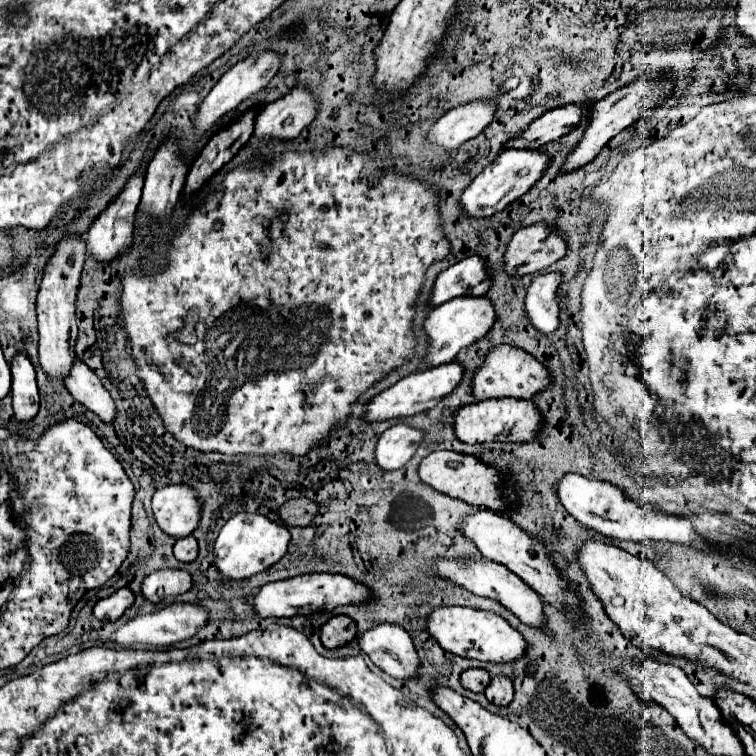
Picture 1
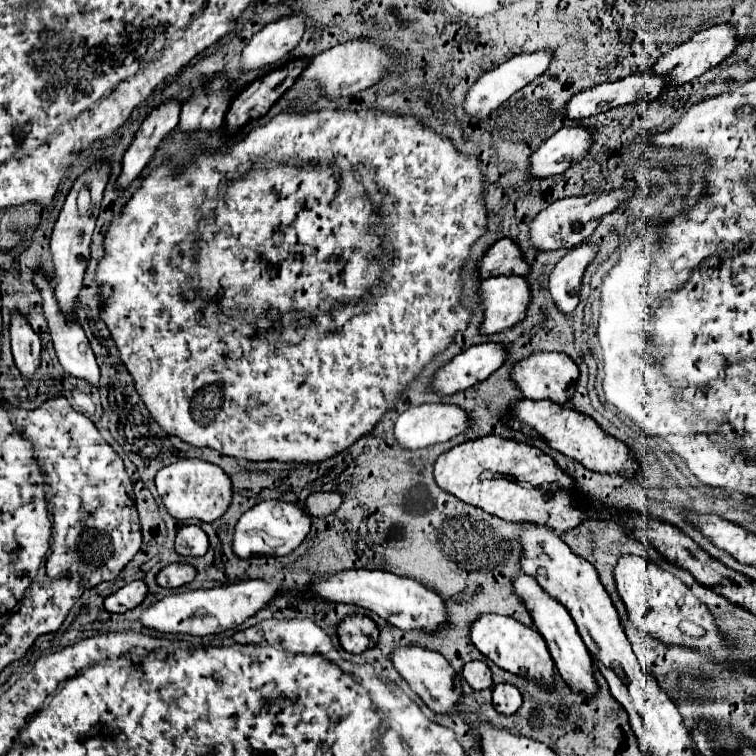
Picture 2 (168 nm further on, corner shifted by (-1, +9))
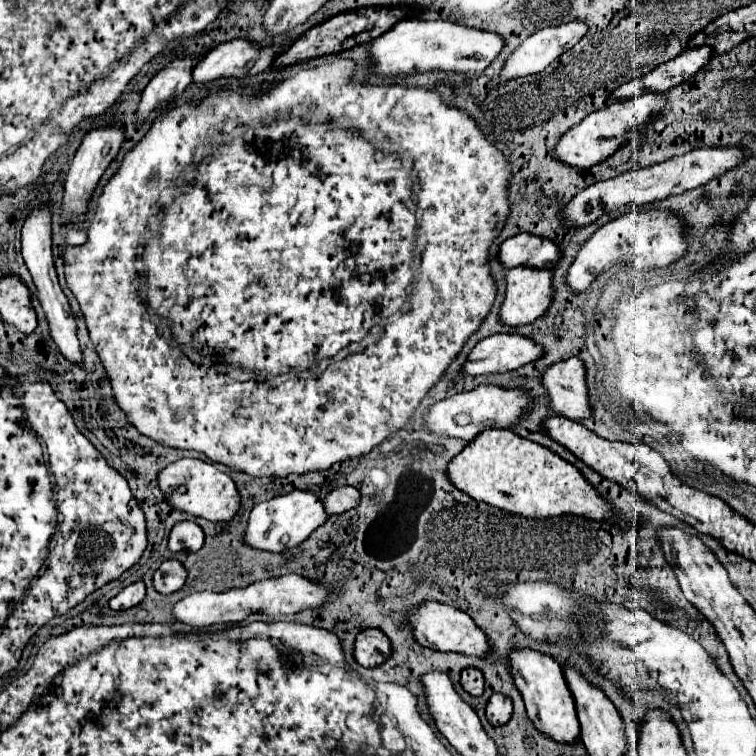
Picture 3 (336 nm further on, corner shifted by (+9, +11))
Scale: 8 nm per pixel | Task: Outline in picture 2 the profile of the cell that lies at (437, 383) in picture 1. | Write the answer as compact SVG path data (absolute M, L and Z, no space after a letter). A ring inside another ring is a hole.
M482 343L482 345L474 345L466 351L462 351L458 357L454 357L448 365L440 367L432 379L432 389L444 395L452 395L456 391L474 387L474 383L480 383L484 379L488 379L496 369L500 369L506 361L506 347L502 347L500 343Z

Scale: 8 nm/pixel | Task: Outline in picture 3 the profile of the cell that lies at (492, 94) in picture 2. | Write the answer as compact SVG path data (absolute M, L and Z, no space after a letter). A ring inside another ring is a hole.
M580 21L564 23L560 27L540 29L530 35L520 47L516 47L502 65L500 81L512 81L544 71L564 51L568 51L588 31Z

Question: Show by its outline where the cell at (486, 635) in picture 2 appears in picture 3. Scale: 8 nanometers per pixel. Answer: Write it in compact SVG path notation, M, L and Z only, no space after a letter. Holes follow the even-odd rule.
M512 647L508 653L508 671L514 679L514 685L518 687L528 717L532 723L542 731L548 733L552 739L560 743L572 743L580 735L580 723L576 721L576 709L572 705L572 693L568 693L568 687L564 685L564 677L560 673L560 663L556 663L552 657L528 649L528 647Z

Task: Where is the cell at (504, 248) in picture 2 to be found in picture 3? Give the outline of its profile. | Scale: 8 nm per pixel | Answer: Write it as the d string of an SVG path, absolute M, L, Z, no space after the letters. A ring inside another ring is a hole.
M518 233L508 237L498 249L498 261L502 267L534 267L534 269L552 269L560 259L556 243L548 239L536 239L528 233Z

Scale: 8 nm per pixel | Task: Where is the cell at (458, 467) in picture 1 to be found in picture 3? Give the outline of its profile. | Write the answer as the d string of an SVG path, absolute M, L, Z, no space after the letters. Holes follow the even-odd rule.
M510 429L482 431L450 459L446 477L458 491L470 495L474 501L482 501L520 517L546 519L554 515L578 515L608 523L624 521L610 501L606 501L574 465Z

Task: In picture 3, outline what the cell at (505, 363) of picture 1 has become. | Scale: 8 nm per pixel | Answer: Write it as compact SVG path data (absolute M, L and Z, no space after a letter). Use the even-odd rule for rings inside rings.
M578 357L552 363L542 373L540 381L546 389L550 411L576 421L590 417L584 363Z

